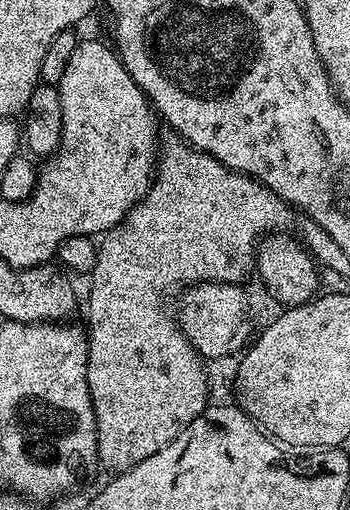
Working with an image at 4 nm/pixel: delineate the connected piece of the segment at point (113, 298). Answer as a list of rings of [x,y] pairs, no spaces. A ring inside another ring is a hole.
[[[173,138],[174,140],[161,141],[160,151],[156,156],[156,175],[153,177],[151,186],[145,192],[145,196],[139,203],[133,208],[130,213],[128,213],[125,218],[120,221],[110,232],[105,233],[97,241],[97,254],[96,254],[96,264],[95,268],[88,273],[88,280],[90,280],[90,293],[86,296],[86,316],[90,319],[90,328],[88,327],[88,339],[90,345],[88,346],[88,390],[90,391],[90,397],[92,398],[92,406],[94,407],[94,417],[96,418],[96,426],[98,427],[98,459],[100,461],[101,467],[111,468],[111,473],[121,474],[129,470],[132,466],[136,466],[140,462],[144,462],[144,458],[152,458],[152,454],[156,454],[160,450],[164,450],[164,446],[168,446],[168,442],[172,442],[177,438],[184,429],[192,421],[194,421],[205,408],[208,407],[208,399],[206,400],[206,395],[209,394],[210,388],[206,385],[206,368],[207,365],[204,363],[203,357],[199,356],[198,351],[192,346],[192,342],[183,334],[181,328],[178,326],[178,321],[170,312],[166,309],[166,295],[169,294],[173,288],[181,289],[183,286],[189,286],[192,284],[205,284],[206,282],[220,282],[221,284],[238,284],[242,282],[242,279],[246,275],[253,273],[256,268],[256,257],[258,254],[258,246],[260,241],[267,234],[273,234],[275,232],[286,232],[290,230],[290,227],[294,224],[295,213],[292,211],[289,204],[286,201],[280,199],[272,190],[268,190],[261,184],[259,180],[253,180],[250,176],[245,176],[242,172],[234,172],[228,166],[224,166],[216,158],[212,158],[207,152],[202,152],[199,148],[194,148],[192,145],[186,143],[185,140],[181,138]]]

